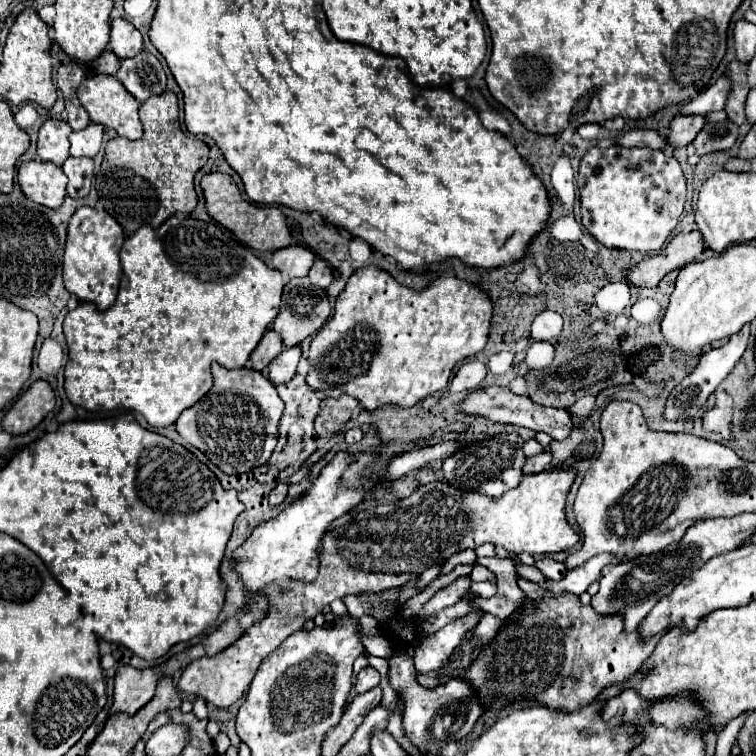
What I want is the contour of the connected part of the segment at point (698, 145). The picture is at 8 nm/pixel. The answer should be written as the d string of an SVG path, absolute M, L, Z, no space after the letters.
M719 121L719 123L707 123L707 127L703 127L699 131L699 135L693 139L691 147L695 151L695 155L703 157L707 153L713 151L725 151L731 149L737 141L737 125L727 121Z

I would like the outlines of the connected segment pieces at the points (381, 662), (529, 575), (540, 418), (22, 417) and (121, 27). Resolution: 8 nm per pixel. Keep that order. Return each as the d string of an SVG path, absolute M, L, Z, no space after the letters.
M367 649L363 651L363 655L369 659L369 665L373 665L373 667L381 673L381 677L385 677L385 675L387 675L387 671L389 671L389 663L387 663L387 659L375 657L375 655L371 655Z
M515 560L517 578L523 577L534 582L543 582L545 576L535 566L528 566L519 560Z
M479 387L471 391L459 405L457 409L467 415L481 415L489 421L499 421L499 423L513 423L521 427L529 427L533 431L545 431L553 439L565 439L571 433L571 415L567 409L555 409L555 407L543 407L533 403L529 397L515 395L509 391L509 387Z
M43 379L35 381L3 417L3 429L11 435L23 435L37 427L47 413L55 409L55 393Z
M119 17L119 19L111 21L109 49L119 59L127 59L127 57L137 55L139 51L143 51L143 37L141 37L141 33L127 19Z

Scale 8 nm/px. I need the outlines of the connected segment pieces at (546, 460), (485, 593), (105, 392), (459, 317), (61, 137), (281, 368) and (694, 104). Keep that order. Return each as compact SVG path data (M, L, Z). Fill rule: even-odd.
M543 451L541 455L527 457L527 463L523 467L523 473L525 475L535 475L535 473L547 471L547 467L551 467L551 453L549 451Z
M483 581L483 583L471 583L469 591L463 595L465 601L471 599L471 595L481 595L481 597L493 597L495 591L495 583L493 581Z
M175 213L171 215L161 227L153 229L153 227L139 227L131 237L127 237L127 241L121 247L121 265L123 265L123 277L121 277L121 287L119 287L119 295L117 301L111 309L107 311L99 311L95 307L95 303L79 303L77 309L69 311L65 315L63 321L63 333L67 347L69 347L68 359L65 364L65 393L69 397L69 401L73 405L85 407L89 411L93 411L95 407L103 407L107 411L113 409L127 409L127 411L137 411L141 413L149 425L153 427L165 427L177 421L177 417L181 415L181 411L189 409L191 405L195 405L211 387L213 387L213 375L211 375L211 363L217 361L227 369L241 369L245 367L251 351L257 347L257 343L261 341L265 329L273 323L275 315L279 313L279 305L281 305L281 293L283 293L283 275L275 269L265 265L251 247L247 247L245 243L237 241L231 237L231 233L219 225L219 223L211 223L211 221L201 221L201 219L193 219L185 213Z
M357 269L349 277L347 287L339 293L333 317L311 341L307 359L313 367L307 373L307 383L325 397L339 397L341 393L353 395L367 411L375 411L387 403L411 407L427 395L443 389L453 367L465 357L477 355L487 345L491 319L493 303L489 291L459 279L453 269L447 269L421 291L401 285L383 269Z
M47 119L39 129L37 155L41 161L51 161L61 165L69 157L69 135L71 127L63 119Z
M287 347L285 351L281 351L281 355L277 359L273 359L269 363L269 379L273 383L285 383L287 379L291 379L295 375L297 363L301 359L301 347Z
M721 77L715 85L701 91L695 99L683 103L679 113L681 115L705 115L705 113L711 113L711 111L721 111L725 107L729 85L731 85L729 79Z

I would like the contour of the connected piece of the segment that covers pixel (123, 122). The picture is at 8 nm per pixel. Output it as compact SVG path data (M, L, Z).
M101 73L101 75L85 79L79 85L77 95L79 95L79 101L83 103L85 111L89 113L91 121L101 123L105 127L111 127L111 129L117 131L117 135L127 137L127 139L139 139L143 135L143 127L141 127L141 121L139 121L139 115L137 115L137 109L139 109L141 103L113 75Z

